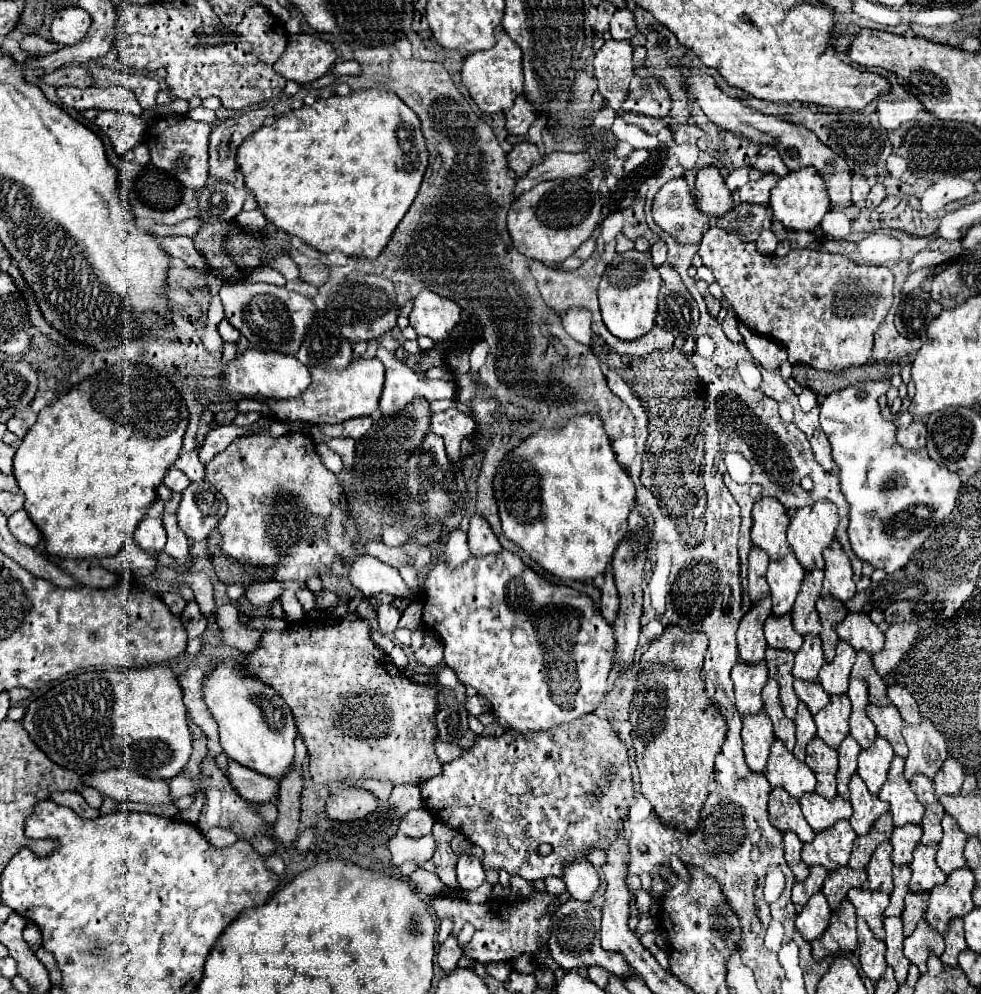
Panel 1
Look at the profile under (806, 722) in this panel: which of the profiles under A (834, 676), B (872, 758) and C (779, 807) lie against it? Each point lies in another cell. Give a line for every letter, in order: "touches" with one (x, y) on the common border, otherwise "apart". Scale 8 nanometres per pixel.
A: apart
B: apart
C: apart

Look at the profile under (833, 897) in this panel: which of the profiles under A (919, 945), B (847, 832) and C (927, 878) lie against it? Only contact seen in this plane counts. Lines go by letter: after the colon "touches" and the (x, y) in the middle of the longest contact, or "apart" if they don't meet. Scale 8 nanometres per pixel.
A: apart
B: touches (838, 868)
C: apart

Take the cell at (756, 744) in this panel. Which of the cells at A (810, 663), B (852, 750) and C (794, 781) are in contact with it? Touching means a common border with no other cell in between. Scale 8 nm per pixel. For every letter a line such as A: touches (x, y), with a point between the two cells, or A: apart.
A: apart
B: apart
C: touches (768, 756)

